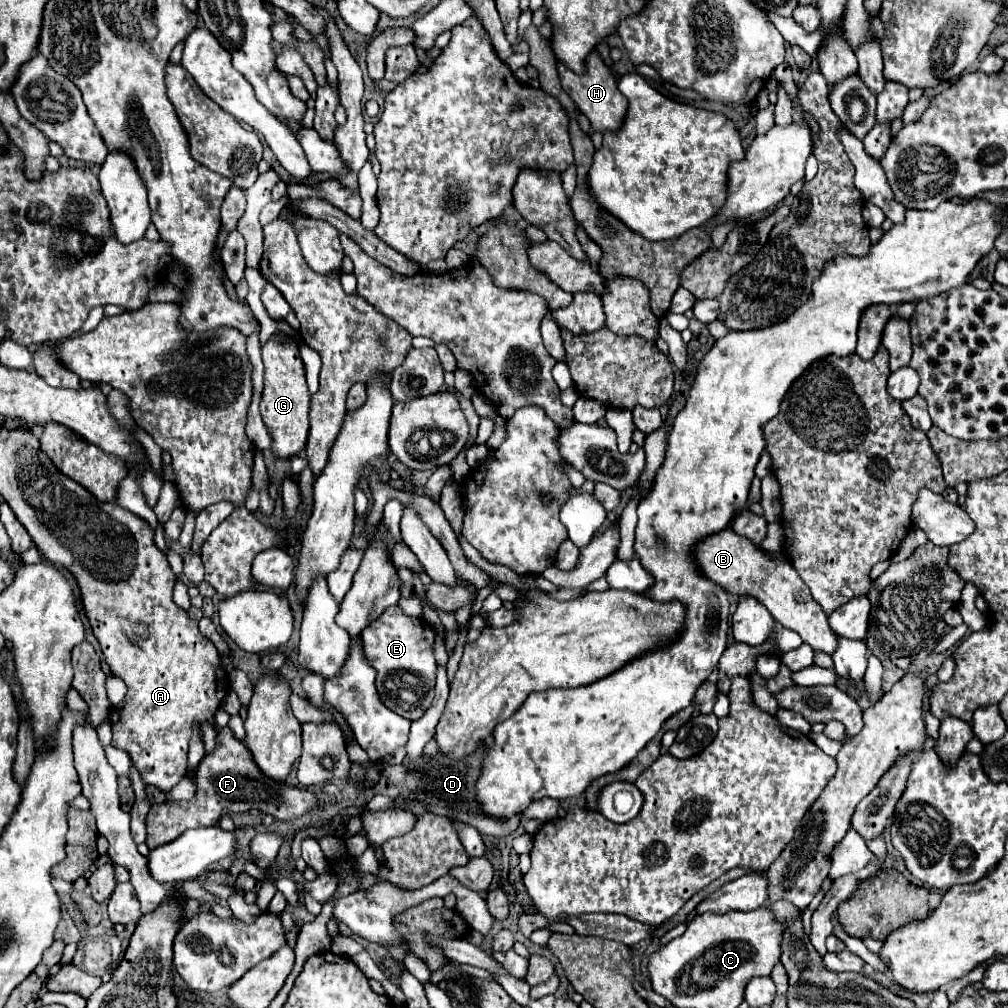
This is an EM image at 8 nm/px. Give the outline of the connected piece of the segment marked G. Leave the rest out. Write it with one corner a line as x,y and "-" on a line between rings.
275,332
263,344
263,364
265,364
265,390
261,398
261,416
273,436
273,452
281,458
291,458
301,452
307,442
309,432
309,390
305,382
305,368
299,356
299,346
285,334

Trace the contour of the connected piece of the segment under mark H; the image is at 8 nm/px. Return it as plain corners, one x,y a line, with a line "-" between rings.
591,52
587,56
587,70
585,74
575,74
573,70
569,70
563,62
557,62
557,72
561,78
561,86
563,90
575,100
575,104
579,106
579,110
589,118
591,126
597,132
605,132
605,130
617,130
623,122
623,116
627,112
627,100
625,96
617,90
617,82
615,76
611,72
611,68
603,62
603,58
599,56
599,52

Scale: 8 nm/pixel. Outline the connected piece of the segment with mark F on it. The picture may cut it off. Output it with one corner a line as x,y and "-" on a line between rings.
229,726
221,728
217,734
217,746
207,754
197,770
197,794
191,802
169,802
153,804
147,814
147,846
157,848
181,836
189,828
213,826
219,822
221,814
227,812
249,812
257,808
261,814
271,814
277,820
297,820
303,814
321,808
317,796
305,788
289,786
287,782
271,782
269,776
261,774
259,766
253,762
249,748
235,738

